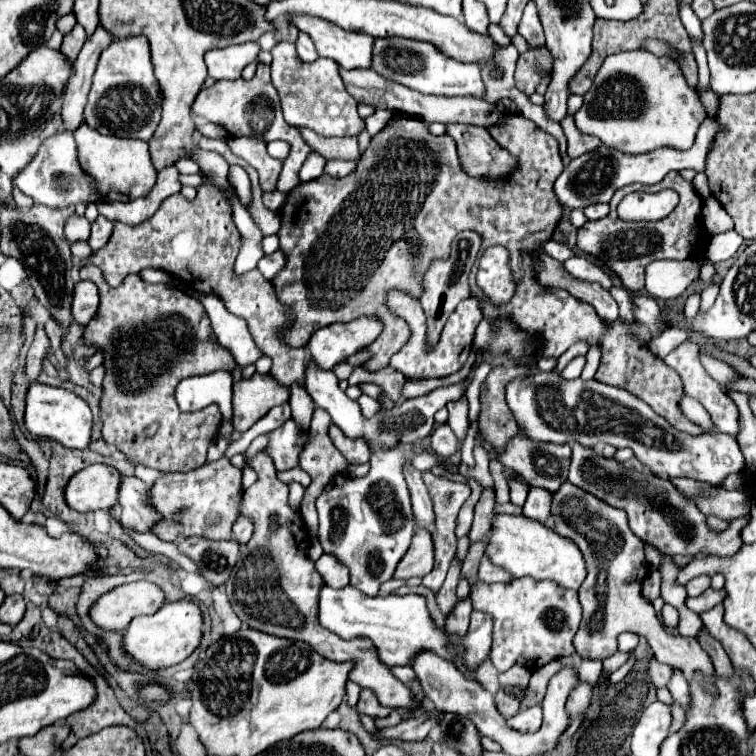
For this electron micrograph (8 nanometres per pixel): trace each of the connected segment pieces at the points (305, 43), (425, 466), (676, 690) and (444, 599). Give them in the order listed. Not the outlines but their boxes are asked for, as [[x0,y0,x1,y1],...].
[[297,33,319,63],[411,451,439,473],[667,669,689,709],[437,559,461,617]]

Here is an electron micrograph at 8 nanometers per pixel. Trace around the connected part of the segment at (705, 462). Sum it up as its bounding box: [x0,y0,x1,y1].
[507,365,745,485]

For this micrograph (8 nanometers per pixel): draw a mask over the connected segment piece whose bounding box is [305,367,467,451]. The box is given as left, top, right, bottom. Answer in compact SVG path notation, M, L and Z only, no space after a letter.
M307 367L307 375L305 375L305 389L309 393L309 397L315 401L315 405L323 407L333 423L351 439L365 439L369 449L393 449L393 447L401 447L401 445L413 445L423 441L431 431L433 431L433 415L447 405L447 401L459 401L465 395L465 381L459 381L455 385L449 387L439 387L427 395L415 397L415 399L407 399L401 405L393 405L393 407L381 407L371 419L361 415L361 407L357 401L351 401L345 391L341 391L337 387L337 377L333 371L319 371L319 367Z

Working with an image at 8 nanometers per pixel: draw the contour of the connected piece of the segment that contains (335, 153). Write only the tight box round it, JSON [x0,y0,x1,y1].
[299,129,359,159]

